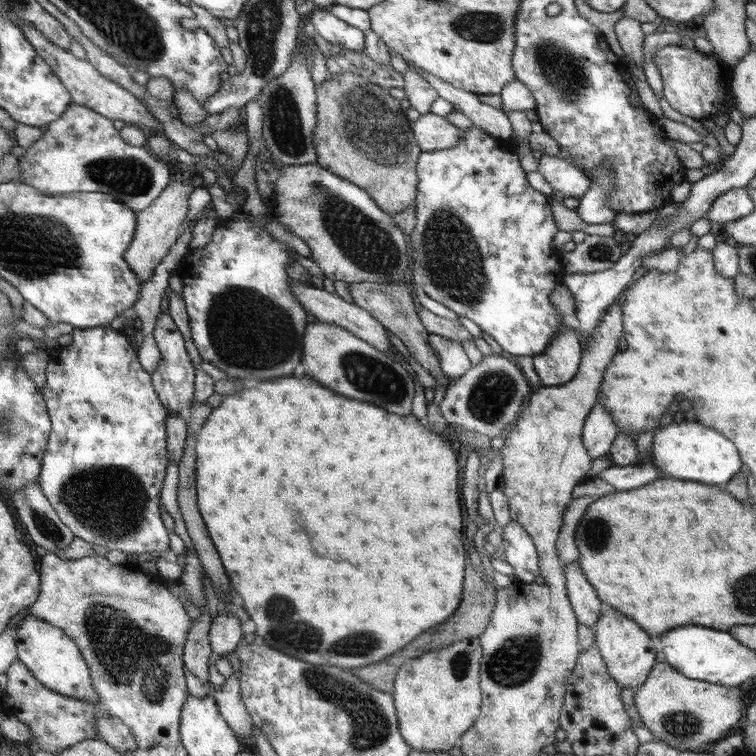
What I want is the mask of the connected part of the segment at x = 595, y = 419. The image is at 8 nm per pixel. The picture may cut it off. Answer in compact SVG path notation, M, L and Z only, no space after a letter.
M597 401L597 404L593 406L593 412L585 421L584 433L582 434L590 457L598 458L608 455L618 433L618 427L614 425L610 411L600 401Z

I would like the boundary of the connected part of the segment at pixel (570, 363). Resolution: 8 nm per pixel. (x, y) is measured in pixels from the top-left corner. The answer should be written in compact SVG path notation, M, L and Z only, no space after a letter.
M574 324L560 328L550 346L542 354L532 357L534 370L544 386L562 386L576 376L582 356L581 338L577 331Z

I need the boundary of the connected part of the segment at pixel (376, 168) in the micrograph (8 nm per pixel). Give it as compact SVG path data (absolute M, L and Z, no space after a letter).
M355 70L329 77L316 84L316 90L318 124L313 131L313 146L317 150L317 163L343 179L357 183L386 213L399 213L415 207L421 184L418 178L418 158L426 151L417 143L413 122L410 121L410 114L406 114L406 106L402 106L401 100L394 98L389 89L369 82Z

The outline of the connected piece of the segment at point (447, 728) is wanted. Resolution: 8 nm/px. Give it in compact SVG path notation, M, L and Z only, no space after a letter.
M472 637L408 659L399 668L392 694L402 737L413 750L448 752L473 726L481 714L478 670L482 654L479 637Z

